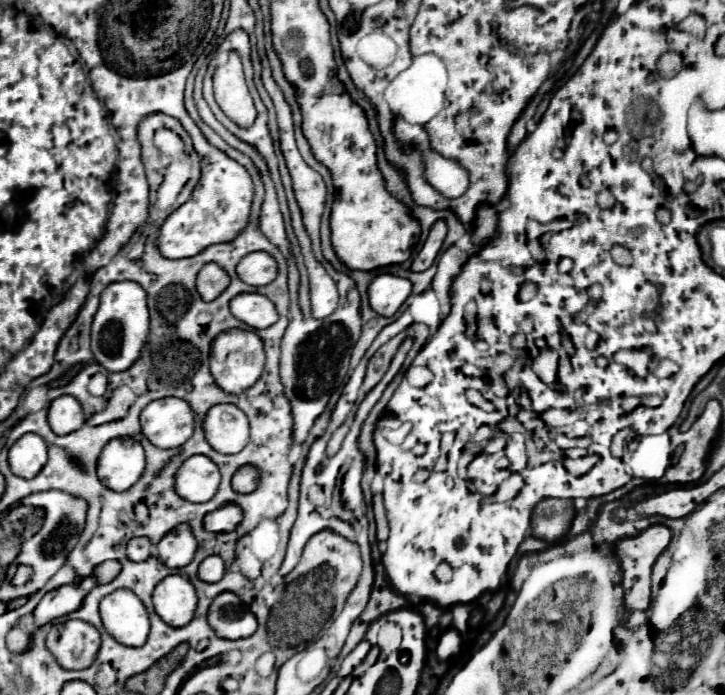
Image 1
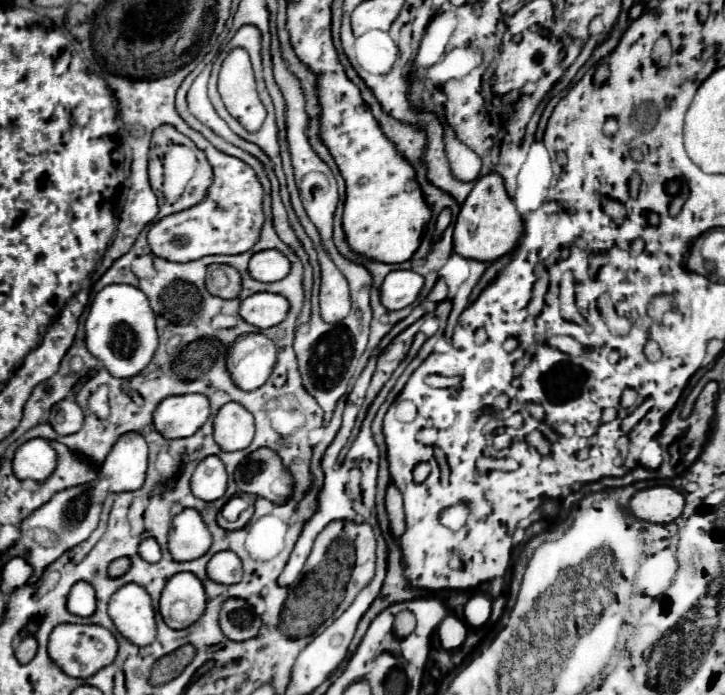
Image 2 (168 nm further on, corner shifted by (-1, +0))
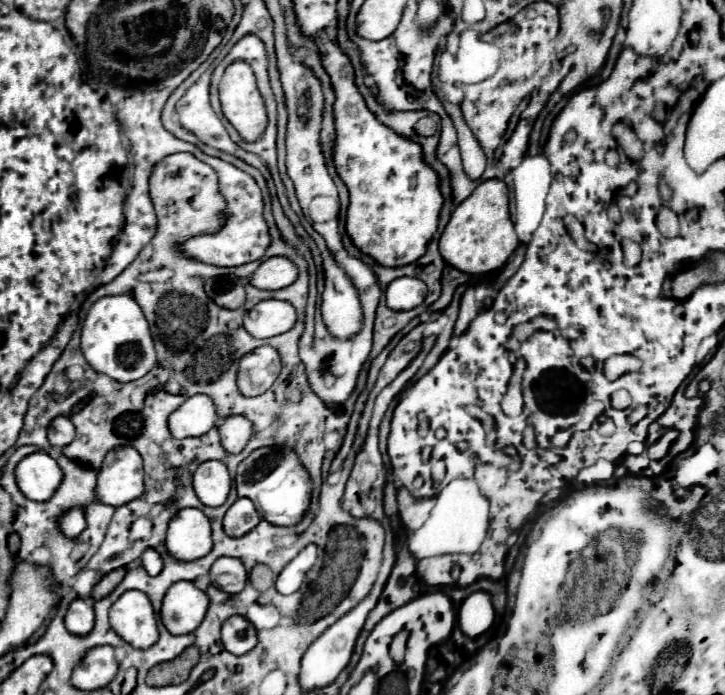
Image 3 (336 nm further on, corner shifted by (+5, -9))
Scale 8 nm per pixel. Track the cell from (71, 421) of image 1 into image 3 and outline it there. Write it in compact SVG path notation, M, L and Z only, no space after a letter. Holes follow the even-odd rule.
M57 416L49 424L49 442L55 448L63 448L71 444L75 438L75 426L67 416Z

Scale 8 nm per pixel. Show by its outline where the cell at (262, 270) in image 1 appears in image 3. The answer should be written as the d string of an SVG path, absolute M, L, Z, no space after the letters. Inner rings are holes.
M275 256L261 262L261 266L253 272L249 282L261 290L279 290L295 282L295 278L297 278L297 266L283 256Z

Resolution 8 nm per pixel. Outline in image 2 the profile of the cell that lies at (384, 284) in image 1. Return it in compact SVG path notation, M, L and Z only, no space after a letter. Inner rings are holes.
M391 271L381 285L381 303L391 311L403 309L417 301L425 279L415 271Z

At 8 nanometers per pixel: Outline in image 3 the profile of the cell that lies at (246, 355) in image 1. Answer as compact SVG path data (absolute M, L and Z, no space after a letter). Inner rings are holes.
M259 346L239 362L237 386L243 396L259 396L271 388L281 372L281 360L275 348Z

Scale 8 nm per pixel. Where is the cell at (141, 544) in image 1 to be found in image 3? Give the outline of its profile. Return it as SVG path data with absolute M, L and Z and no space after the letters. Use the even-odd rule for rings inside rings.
M147 548L147 550L143 552L141 564L143 564L143 568L147 570L149 576L157 576L157 574L161 572L161 568L163 568L163 562L161 562L159 554L157 554L153 548Z

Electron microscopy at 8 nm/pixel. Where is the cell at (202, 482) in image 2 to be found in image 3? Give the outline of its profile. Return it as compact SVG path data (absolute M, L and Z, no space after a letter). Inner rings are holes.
M203 462L193 474L193 488L205 506L221 506L231 490L231 478L223 462Z

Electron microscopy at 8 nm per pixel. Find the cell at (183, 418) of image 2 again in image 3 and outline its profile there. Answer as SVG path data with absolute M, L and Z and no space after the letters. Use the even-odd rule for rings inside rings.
M195 394L187 398L175 412L169 416L169 430L173 438L189 438L203 436L219 422L215 414L213 400L205 394Z

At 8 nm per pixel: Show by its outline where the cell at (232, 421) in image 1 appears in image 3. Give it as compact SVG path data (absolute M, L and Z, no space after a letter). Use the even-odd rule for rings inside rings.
M227 416L221 420L223 424L217 426L221 444L229 454L239 454L247 440L251 438L251 422L245 416Z

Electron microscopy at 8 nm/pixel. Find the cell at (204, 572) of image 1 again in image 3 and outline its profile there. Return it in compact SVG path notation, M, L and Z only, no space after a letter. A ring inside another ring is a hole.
M237 558L215 560L209 576L211 576L213 586L227 594L237 594L247 584L247 572L245 572L241 560L237 560Z

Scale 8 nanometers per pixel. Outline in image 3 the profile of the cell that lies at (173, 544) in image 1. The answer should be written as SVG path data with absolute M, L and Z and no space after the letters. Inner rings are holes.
M197 508L179 510L169 522L165 546L175 560L191 562L211 550L211 526L207 516Z

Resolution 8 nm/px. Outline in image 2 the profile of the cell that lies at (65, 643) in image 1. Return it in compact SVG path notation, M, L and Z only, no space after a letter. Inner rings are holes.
M57 625L49 635L47 653L61 667L61 671L67 673L69 677L87 679L87 677L95 675L99 669L111 665L117 657L117 649L119 649L117 639L105 627L99 627L99 625Z

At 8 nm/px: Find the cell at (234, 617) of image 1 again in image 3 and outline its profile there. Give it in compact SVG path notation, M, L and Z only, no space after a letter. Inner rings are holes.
M231 616L223 622L221 628L221 640L223 646L231 652L231 654L245 654L249 650L255 648L257 644L257 630L253 628L253 624L243 618L243 616Z

